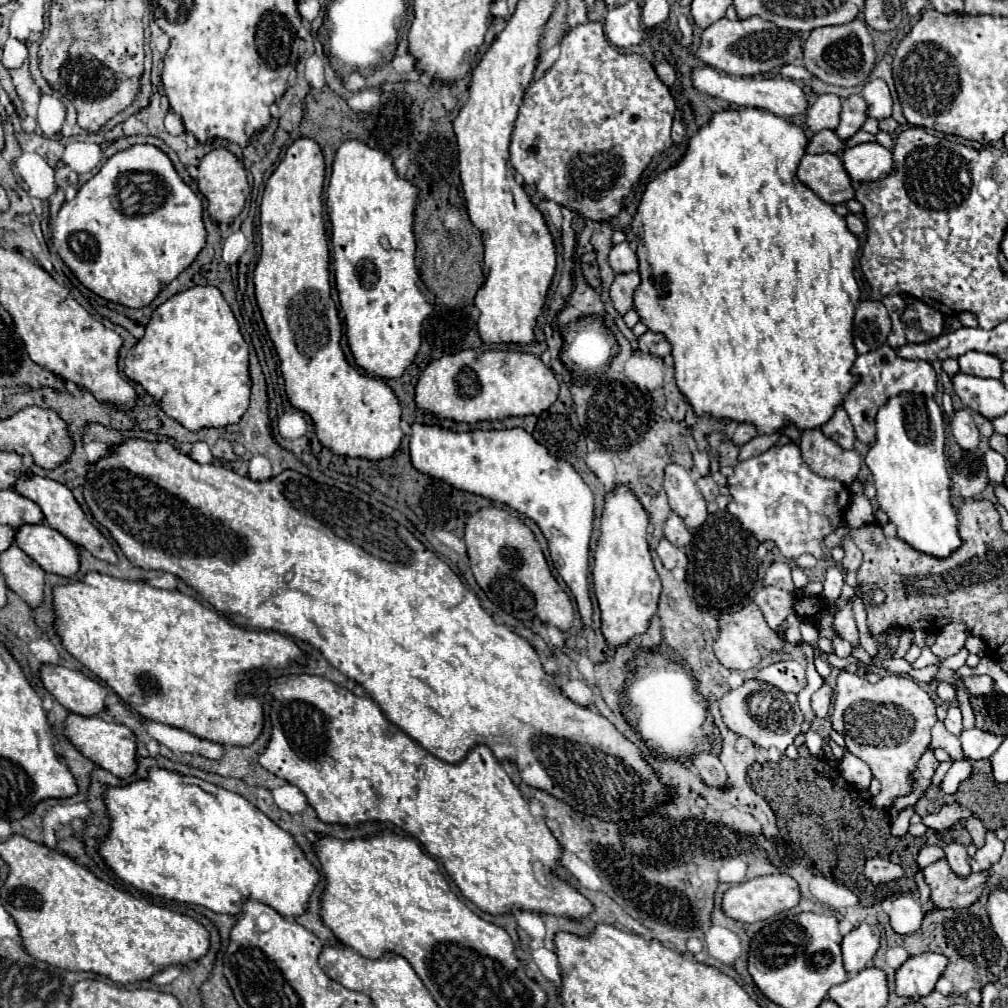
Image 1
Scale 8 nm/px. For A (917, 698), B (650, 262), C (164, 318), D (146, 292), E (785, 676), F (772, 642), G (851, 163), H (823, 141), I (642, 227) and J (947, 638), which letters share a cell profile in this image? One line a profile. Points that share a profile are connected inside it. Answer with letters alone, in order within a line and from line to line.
A
B I
C
D
E
F
G
H
J

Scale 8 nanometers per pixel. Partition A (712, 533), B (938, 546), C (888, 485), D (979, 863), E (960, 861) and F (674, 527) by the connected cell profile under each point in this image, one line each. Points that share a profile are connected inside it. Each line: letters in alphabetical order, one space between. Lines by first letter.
A
B C
D
E
F

